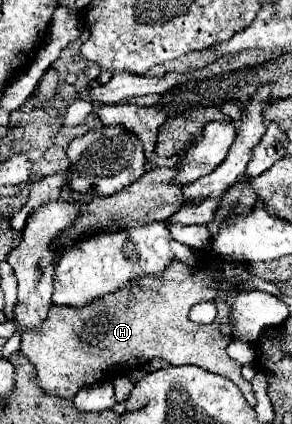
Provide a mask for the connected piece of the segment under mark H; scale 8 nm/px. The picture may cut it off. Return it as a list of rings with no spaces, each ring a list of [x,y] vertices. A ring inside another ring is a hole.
[[[200,251],[200,263],[198,267],[188,267],[186,263],[174,261],[168,265],[168,269],[164,271],[162,277],[150,277],[150,279],[142,279],[140,285],[130,287],[128,289],[120,289],[118,293],[106,295],[86,307],[60,307],[60,305],[52,305],[50,313],[46,317],[46,323],[42,323],[42,331],[34,333],[34,331],[22,331],[22,347],[20,351],[36,365],[38,369],[38,381],[40,387],[46,391],[46,395],[54,395],[54,397],[66,397],[72,399],[76,395],[78,389],[92,385],[94,381],[104,381],[110,373],[110,379],[118,377],[118,375],[126,375],[128,371],[146,365],[150,359],[160,357],[172,365],[198,365],[210,373],[218,373],[228,377],[232,383],[236,383],[242,391],[242,395],[246,397],[246,401],[254,407],[256,405],[256,397],[252,391],[252,383],[244,381],[244,377],[240,375],[240,363],[236,363],[232,357],[228,357],[226,347],[230,345],[232,337],[230,337],[230,325],[228,325],[228,313],[230,307],[228,303],[224,303],[224,299],[218,299],[218,289],[222,291],[248,291],[252,289],[248,283],[236,281],[236,279],[226,279],[220,273],[220,263],[216,265],[216,255],[212,251]],[[215,300],[217,315],[212,323],[205,325],[196,325],[192,321],[188,321],[188,309],[194,303],[202,303]]]

